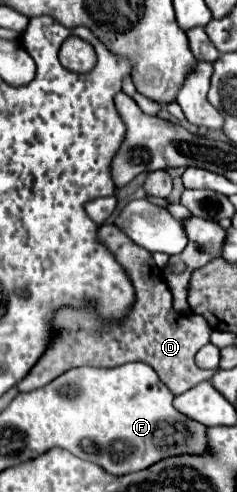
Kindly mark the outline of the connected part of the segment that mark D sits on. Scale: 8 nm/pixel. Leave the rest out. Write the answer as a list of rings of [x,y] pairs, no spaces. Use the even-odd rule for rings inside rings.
[[[104,223],[98,231],[102,243],[114,253],[118,263],[128,271],[134,289],[136,289],[136,303],[128,315],[128,319],[122,325],[102,325],[96,321],[96,315],[88,309],[60,309],[56,315],[56,323],[60,327],[60,333],[56,335],[54,343],[48,347],[44,357],[34,365],[34,369],[18,383],[20,391],[34,391],[68,369],[74,367],[118,367],[122,363],[130,361],[142,361],[148,363],[160,379],[172,389],[174,395],[180,395],[194,385],[206,381],[216,373],[216,369],[198,369],[195,363],[196,353],[210,342],[213,329],[200,315],[191,314],[184,317],[182,313],[176,313],[172,307],[172,293],[162,281],[162,271],[156,267],[152,253],[144,247],[138,247],[132,239],[128,239],[120,229],[116,229],[114,223]]]

